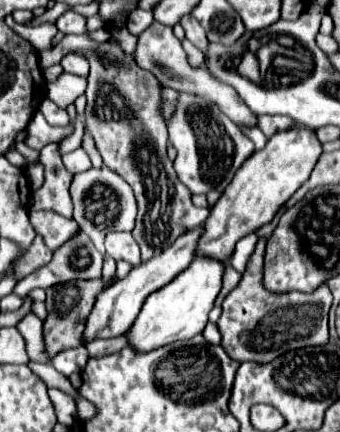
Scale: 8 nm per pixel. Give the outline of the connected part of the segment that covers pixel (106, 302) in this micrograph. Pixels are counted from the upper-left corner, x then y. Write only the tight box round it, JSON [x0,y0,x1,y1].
[83,226,205,342]

